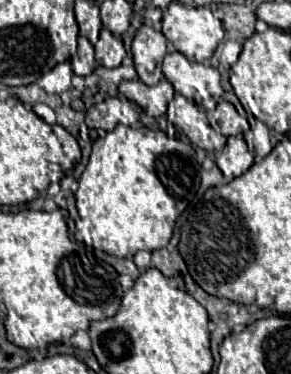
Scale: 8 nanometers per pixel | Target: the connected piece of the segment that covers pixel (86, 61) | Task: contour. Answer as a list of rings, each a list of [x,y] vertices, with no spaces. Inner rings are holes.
[[[79,36],[78,38],[78,54],[71,60],[71,67],[75,75],[87,76],[96,68],[96,60],[94,60],[94,46],[88,42],[88,38]]]

